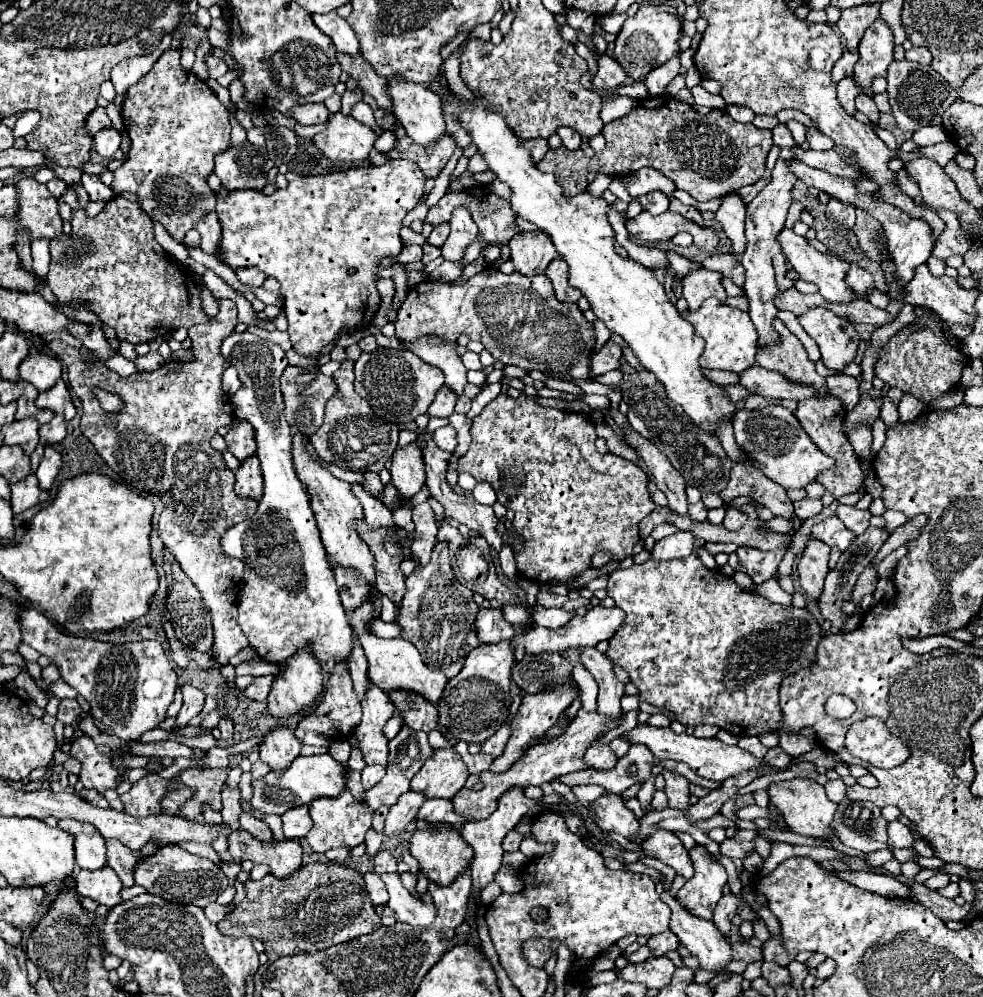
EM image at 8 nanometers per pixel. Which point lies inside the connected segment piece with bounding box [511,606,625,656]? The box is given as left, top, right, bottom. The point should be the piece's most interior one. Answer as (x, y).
(582, 632)

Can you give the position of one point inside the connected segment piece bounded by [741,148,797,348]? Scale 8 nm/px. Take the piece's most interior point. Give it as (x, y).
(766, 214)

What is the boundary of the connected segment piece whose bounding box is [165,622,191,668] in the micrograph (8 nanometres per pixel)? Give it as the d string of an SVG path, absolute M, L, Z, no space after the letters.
M165 622L165 634L167 634L169 644L171 644L171 648L169 648L169 650L171 650L171 658L177 662L177 666L187 668L187 666L191 664L191 658L189 658L189 654L183 650L181 642L175 638L175 632L173 632L173 628L171 628L169 622Z

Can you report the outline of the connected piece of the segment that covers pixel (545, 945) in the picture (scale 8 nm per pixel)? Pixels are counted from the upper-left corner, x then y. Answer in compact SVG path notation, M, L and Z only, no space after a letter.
M527 940L523 944L523 954L525 954L525 960L533 966L541 966L547 962L547 958L551 956L551 942L549 940Z

